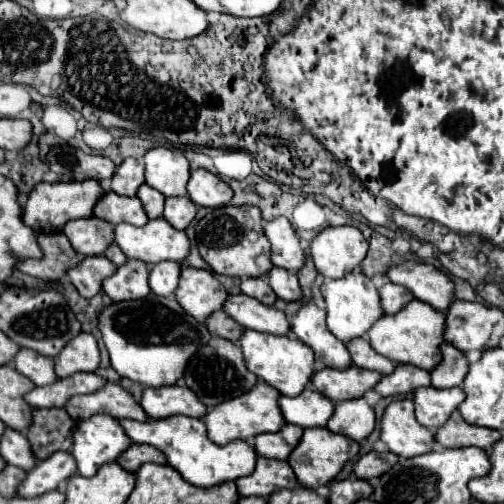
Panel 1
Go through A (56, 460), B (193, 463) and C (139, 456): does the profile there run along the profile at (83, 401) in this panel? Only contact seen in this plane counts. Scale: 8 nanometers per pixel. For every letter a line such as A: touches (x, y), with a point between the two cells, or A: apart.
A: apart
B: touches (135, 419)
C: apart

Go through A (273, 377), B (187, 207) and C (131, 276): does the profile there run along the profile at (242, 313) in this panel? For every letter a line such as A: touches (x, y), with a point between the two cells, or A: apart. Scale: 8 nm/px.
A: touches (267, 332)
B: apart
C: apart

